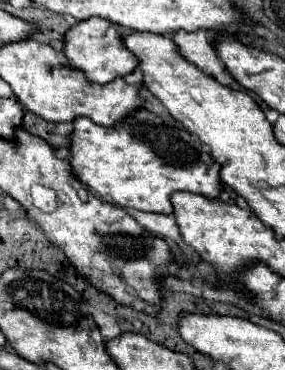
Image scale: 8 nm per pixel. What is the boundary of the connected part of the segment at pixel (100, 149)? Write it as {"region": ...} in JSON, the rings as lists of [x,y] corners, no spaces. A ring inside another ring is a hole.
{"region":[[[135,109],[129,117],[123,117],[115,127],[95,125],[87,117],[77,117],[73,123],[71,145],[69,145],[69,165],[73,177],[85,187],[93,189],[101,199],[111,201],[125,209],[151,211],[151,213],[173,213],[169,195],[175,191],[191,191],[205,197],[217,197],[221,191],[219,165],[211,159],[207,145],[203,145],[195,135],[187,133],[181,125],[171,125],[163,117],[147,111]]]}

